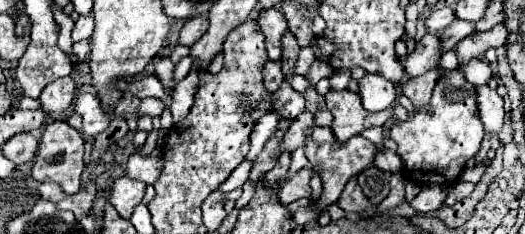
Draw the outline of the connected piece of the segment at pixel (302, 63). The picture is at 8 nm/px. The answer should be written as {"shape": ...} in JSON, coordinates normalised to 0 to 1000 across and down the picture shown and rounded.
{"shape":[[[581,205],[581,214],[573,214],[573,222],[570,222],[570,248],[566,248],[566,265],[562,265],[558,308],[562,308],[562,316],[585,316],[589,282],[596,274],[596,256],[600,256],[600,222],[596,222],[596,205]]]}

